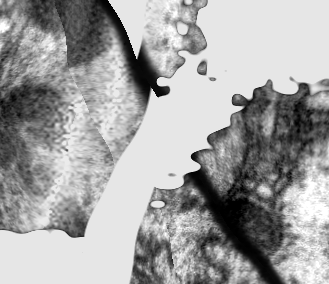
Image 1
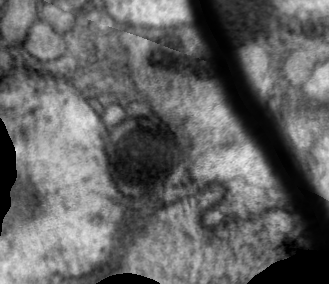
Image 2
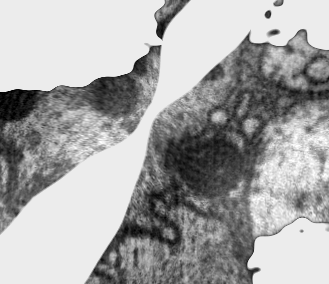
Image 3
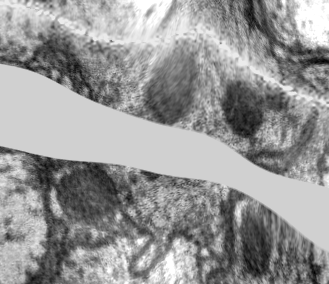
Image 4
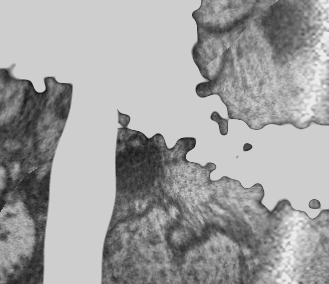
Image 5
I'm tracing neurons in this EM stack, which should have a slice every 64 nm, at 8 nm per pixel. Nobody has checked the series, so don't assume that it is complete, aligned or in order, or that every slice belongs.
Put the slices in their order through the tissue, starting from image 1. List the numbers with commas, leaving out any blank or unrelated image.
1, 2, 3, 5, 4

